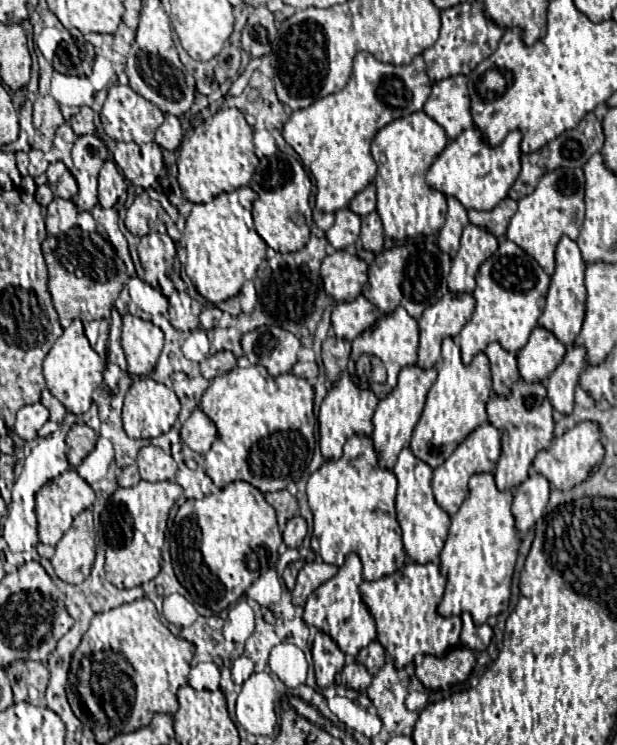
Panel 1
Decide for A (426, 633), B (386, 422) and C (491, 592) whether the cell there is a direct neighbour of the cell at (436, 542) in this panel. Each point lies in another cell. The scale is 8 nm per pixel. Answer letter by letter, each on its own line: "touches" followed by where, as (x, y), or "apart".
A: touches (422, 562)
B: touches (397, 456)
C: touches (445, 539)

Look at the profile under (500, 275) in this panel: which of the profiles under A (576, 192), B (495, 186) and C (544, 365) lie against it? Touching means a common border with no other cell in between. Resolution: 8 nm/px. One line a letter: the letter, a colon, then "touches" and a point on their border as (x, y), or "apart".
A: touches (529, 254)
B: apart
C: touches (527, 340)

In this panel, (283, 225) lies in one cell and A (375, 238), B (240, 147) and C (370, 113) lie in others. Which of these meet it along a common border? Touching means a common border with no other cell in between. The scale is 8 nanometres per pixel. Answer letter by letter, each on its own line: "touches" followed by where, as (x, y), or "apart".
A: apart
B: touches (254, 173)
C: touches (306, 170)

